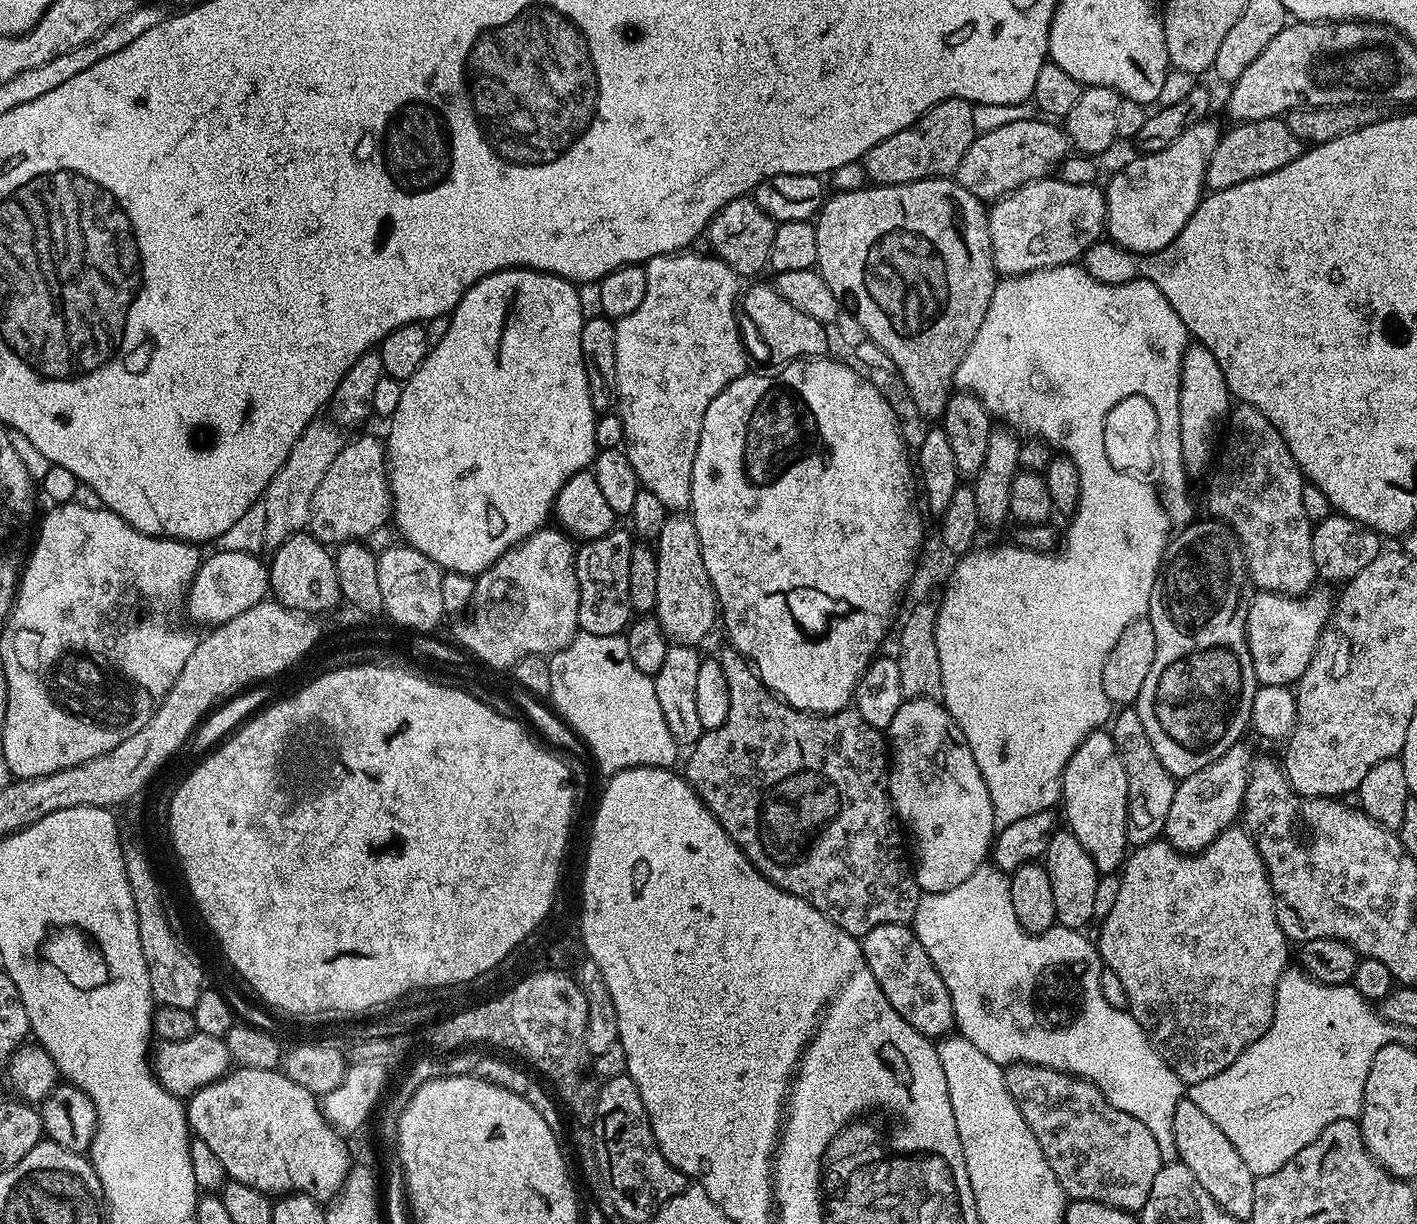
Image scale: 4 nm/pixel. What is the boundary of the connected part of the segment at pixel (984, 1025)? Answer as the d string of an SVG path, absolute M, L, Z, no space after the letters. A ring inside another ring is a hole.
M981 866L966 878L966 882L958 882L950 890L941 892L925 892L918 902L916 916L910 921L911 927L916 933L918 942L930 954L930 962L934 962L934 970L946 984L946 990L950 994L950 1002L954 1006L954 1018L959 1035L966 1037L986 1058L993 1062L998 1062L1001 1066L1009 1064L1037 1064L1053 1068L1059 1072L1070 1072L1074 1076L1080 1076L1083 1080L1089 1080L1098 1090L1102 1090L1104 1097L1108 1099L1118 1109L1123 1110L1131 1117L1138 1118L1142 1126L1158 1138L1170 1138L1174 1134L1174 1112L1177 1110L1178 1102L1183 1099L1184 1083L1180 1076L1169 1066L1167 1062L1154 1050L1148 1035L1138 1025L1138 1022L1123 1008L1110 1006L1106 998L1102 998L1102 986L1100 985L1100 975L1104 973L1104 965L1100 958L1099 947L1088 940L1064 940L1070 936L1069 929L1054 926L1045 932L1027 932L1022 930L1017 916L1014 915L1014 906L1010 903L1010 879L1005 873L995 866Z

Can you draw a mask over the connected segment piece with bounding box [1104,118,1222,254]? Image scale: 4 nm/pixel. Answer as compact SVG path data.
M1205 118L1178 134L1166 150L1136 154L1125 168L1118 169L1104 194L1107 239L1127 252L1141 254L1170 246L1205 195L1206 166L1221 135L1222 128L1212 118Z

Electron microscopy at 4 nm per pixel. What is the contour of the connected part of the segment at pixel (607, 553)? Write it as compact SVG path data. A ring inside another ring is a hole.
M620 526L603 534L602 537L581 543L576 554L576 573L578 574L578 622L579 631L603 636L618 636L627 629L634 613L630 606L630 550L634 543L631 531L623 532Z

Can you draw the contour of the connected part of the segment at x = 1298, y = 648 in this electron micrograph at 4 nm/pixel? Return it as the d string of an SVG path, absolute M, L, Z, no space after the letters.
M1324 586L1313 587L1312 591L1302 596L1285 596L1282 592L1260 590L1249 599L1246 638L1260 684L1295 685L1306 666L1310 666L1310 658L1318 646L1322 630L1328 625L1334 607L1334 596L1320 587Z

